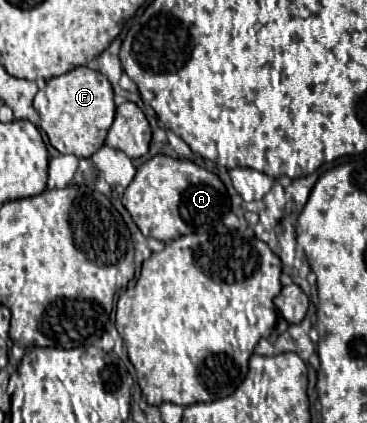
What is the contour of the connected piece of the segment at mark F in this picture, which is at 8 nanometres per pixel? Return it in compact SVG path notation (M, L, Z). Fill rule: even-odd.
M76 67L60 77L48 79L46 87L34 99L34 109L40 115L40 127L48 135L50 145L60 153L72 153L80 159L92 157L104 145L116 115L110 81L88 67Z

